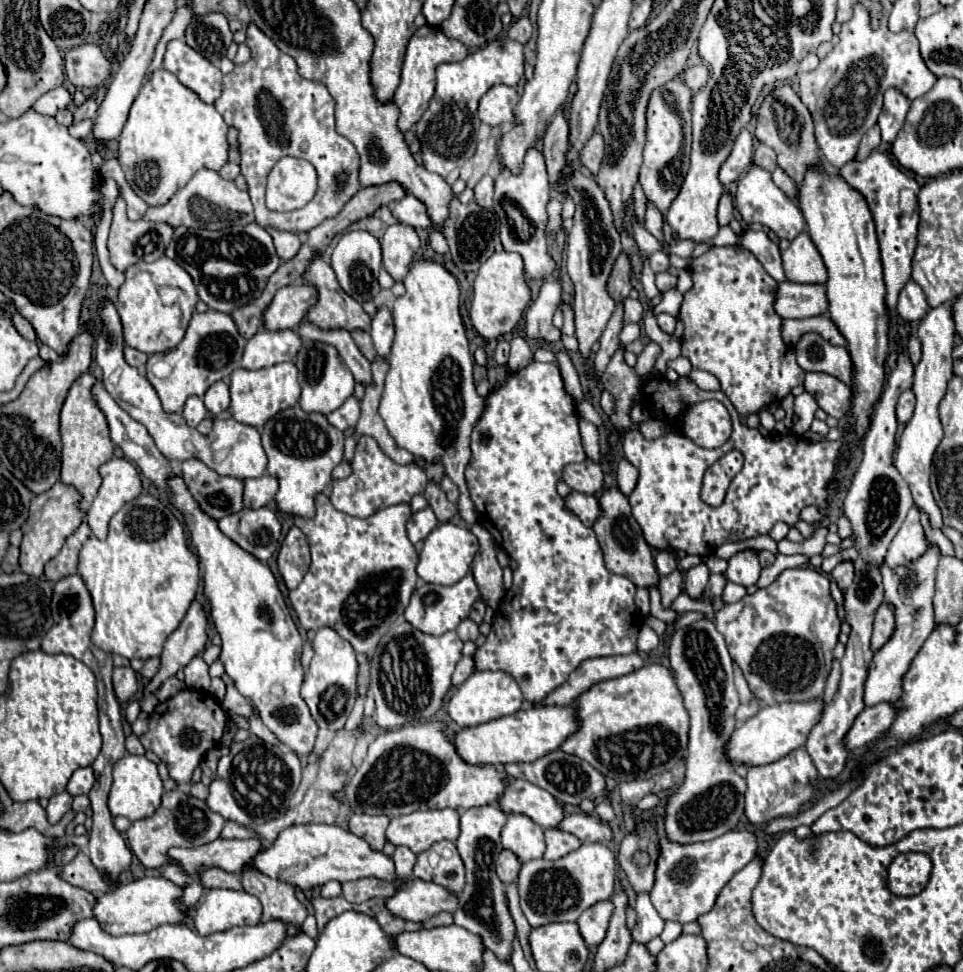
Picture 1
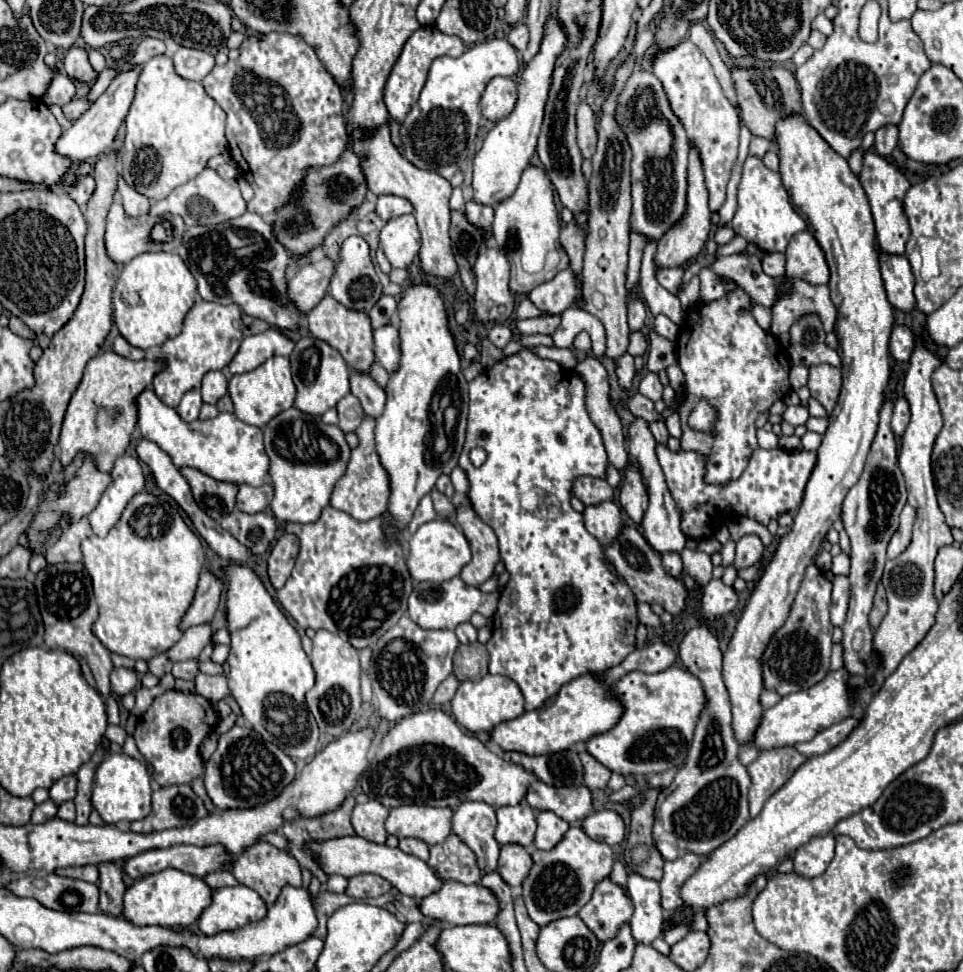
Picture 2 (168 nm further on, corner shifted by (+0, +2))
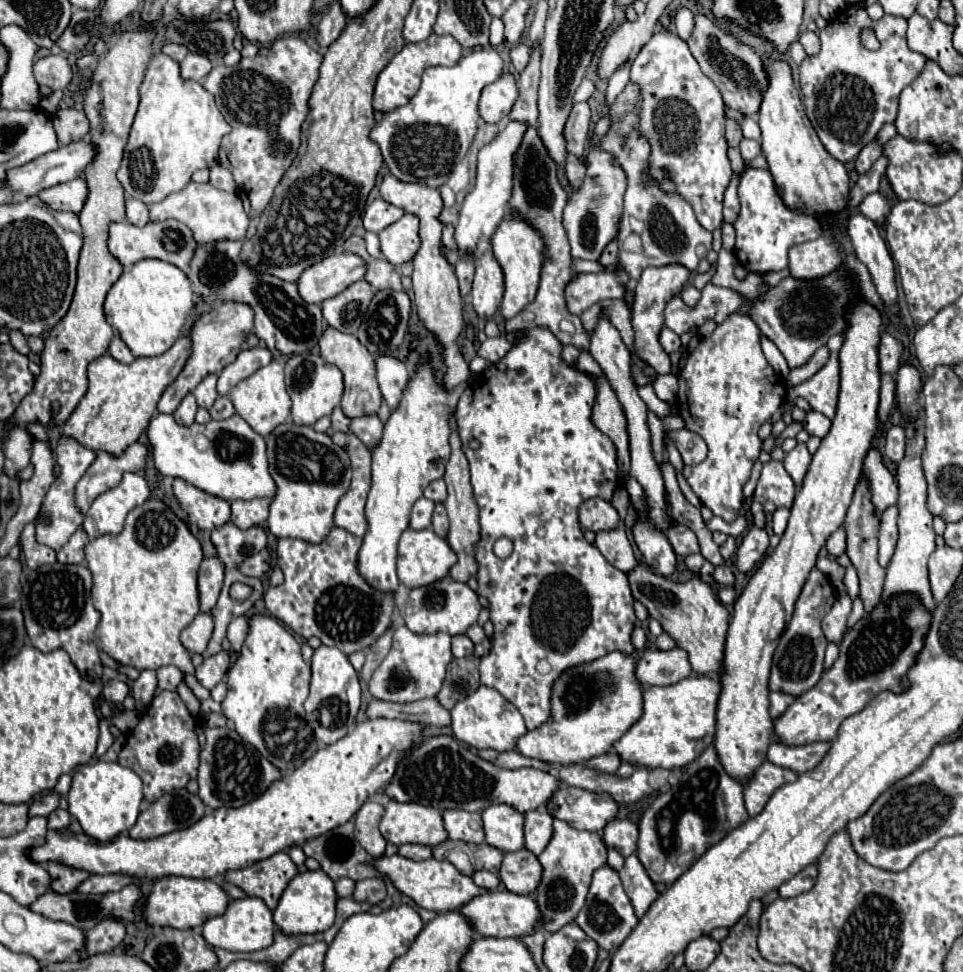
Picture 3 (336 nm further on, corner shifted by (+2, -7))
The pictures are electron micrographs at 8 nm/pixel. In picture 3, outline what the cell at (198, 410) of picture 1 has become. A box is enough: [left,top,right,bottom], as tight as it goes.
[174,393,198,427]

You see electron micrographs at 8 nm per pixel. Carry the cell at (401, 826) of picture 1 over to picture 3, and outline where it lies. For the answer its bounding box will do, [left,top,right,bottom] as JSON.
[380,801,448,847]

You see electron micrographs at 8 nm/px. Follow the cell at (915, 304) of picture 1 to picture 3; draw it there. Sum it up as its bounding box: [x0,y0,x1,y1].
[848,213,898,305]

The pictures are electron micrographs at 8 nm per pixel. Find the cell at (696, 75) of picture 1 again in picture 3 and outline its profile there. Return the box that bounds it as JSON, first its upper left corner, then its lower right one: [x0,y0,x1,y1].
[630,29,732,231]

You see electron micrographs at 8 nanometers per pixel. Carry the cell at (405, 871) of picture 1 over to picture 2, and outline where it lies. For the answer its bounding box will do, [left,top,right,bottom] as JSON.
[400,838,428,860]

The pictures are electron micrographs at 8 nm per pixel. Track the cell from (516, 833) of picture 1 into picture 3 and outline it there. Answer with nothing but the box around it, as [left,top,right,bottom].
[482,805,524,853]

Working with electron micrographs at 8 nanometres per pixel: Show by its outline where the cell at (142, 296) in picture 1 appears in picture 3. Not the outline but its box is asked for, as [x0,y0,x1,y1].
[104,259,194,357]

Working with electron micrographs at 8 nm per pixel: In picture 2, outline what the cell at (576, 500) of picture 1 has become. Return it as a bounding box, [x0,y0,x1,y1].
[584,502,624,546]

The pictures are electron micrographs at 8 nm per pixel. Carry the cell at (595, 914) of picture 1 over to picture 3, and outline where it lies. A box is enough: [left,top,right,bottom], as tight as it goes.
[576,865,638,951]

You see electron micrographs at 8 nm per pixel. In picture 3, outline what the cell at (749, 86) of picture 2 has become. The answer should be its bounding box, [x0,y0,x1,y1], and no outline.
[688,15,768,117]

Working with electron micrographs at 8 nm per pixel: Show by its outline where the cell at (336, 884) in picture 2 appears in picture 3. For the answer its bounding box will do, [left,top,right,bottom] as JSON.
[336,877,354,897]

